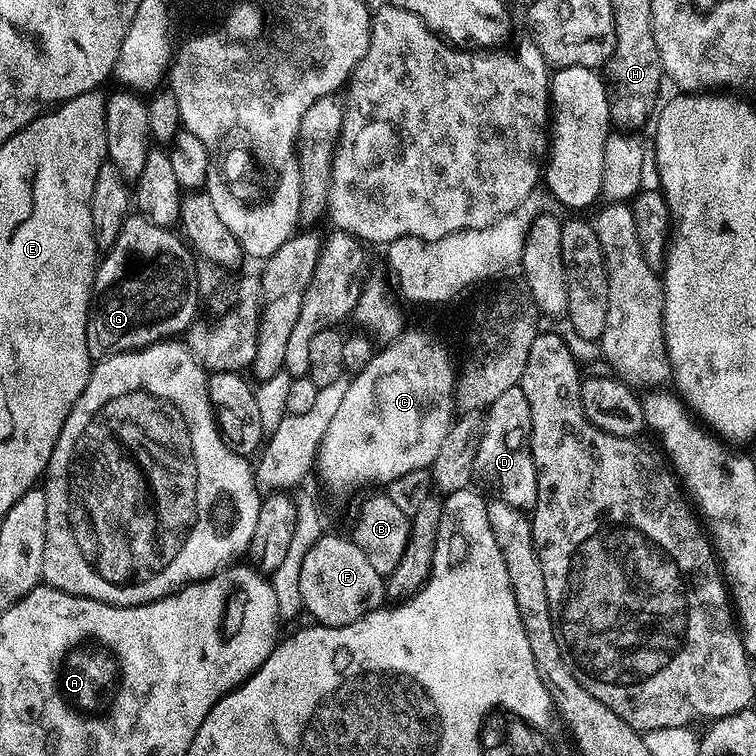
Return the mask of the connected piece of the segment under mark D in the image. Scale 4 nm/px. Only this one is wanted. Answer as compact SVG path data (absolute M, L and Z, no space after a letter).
M518 386L505 390L500 397L494 398L494 402L486 410L473 464L475 479L480 479L492 491L493 497L525 510L535 508L538 494L532 452L528 449L529 434L530 402L526 402L526 394L522 394Z

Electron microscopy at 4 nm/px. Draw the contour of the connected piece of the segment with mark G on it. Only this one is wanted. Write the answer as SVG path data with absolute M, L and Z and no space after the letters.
M139 214L129 215L118 230L118 238L103 253L104 261L95 265L92 277L92 303L88 306L88 318L83 321L82 334L93 361L105 360L123 352L137 352L151 344L171 341L184 332L196 316L198 288L194 283L194 268L188 265L189 249L185 243L167 228L158 226Z

